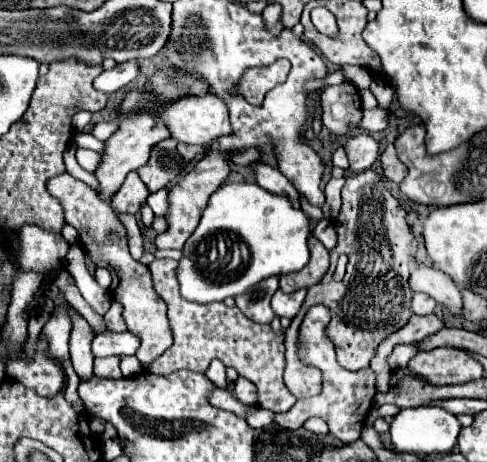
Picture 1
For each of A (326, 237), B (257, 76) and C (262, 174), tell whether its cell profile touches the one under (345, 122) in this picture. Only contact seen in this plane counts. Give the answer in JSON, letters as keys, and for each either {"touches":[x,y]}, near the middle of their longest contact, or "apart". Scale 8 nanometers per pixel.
{"A":"apart","B":"apart","C":"apart"}

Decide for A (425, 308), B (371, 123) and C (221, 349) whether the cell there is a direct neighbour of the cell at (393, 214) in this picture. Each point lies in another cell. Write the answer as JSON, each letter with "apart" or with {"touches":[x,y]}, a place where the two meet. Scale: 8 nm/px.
{"A":{"touches":[410,303]},"B":"apart","C":{"touches":[284,367]}}

